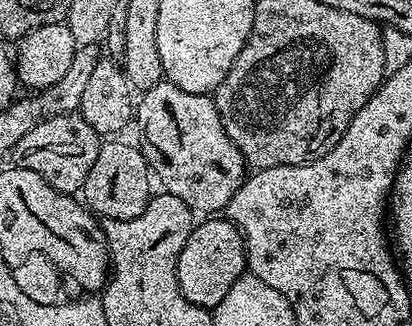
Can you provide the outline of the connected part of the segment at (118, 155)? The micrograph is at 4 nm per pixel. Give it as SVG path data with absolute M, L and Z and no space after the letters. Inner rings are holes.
M111 138L100 143L97 162L93 162L81 189L86 207L103 220L137 218L137 214L145 210L153 195L153 173L147 166L147 159L136 145L134 148L119 139L123 138Z

